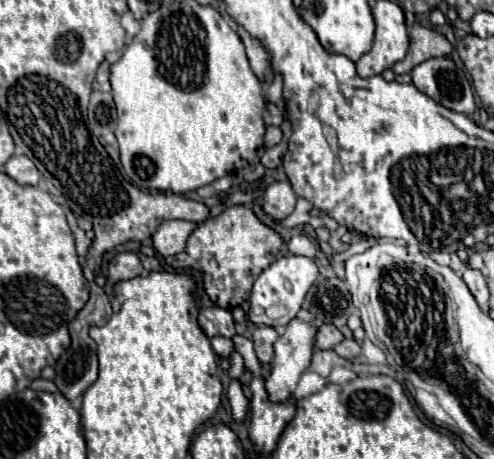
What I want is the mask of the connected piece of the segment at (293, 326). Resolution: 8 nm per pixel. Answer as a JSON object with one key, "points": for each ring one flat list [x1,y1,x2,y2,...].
{"points":[[294,318,294,320,286,326,286,332,276,340,276,344,274,344,272,368,270,368,270,374,264,378,264,388,266,388,266,392,268,392,270,402,274,402,274,404,286,404,286,402,290,400,290,396,294,394,296,384,298,384,298,380,300,380,300,374,308,368,310,358,312,358,314,332,316,332,316,326]]}

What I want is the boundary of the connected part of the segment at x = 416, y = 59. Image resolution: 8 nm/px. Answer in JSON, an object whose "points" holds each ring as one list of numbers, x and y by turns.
{"points":[[414,24,410,28,408,54,402,62,394,64,392,70,396,74,404,74,404,72,410,72,416,64,420,64,428,58,444,56,444,54,450,54,450,52,452,52,452,44,440,32,436,32,432,28,426,28,422,24]]}

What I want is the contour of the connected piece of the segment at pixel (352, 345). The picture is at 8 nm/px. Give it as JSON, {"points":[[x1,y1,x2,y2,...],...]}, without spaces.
{"points":[[342,340,340,344,336,344,334,352,336,352,338,356,342,356,342,358,354,360,354,358,358,358,358,356,362,354,362,348,360,348,360,344,358,344,356,340]]}

